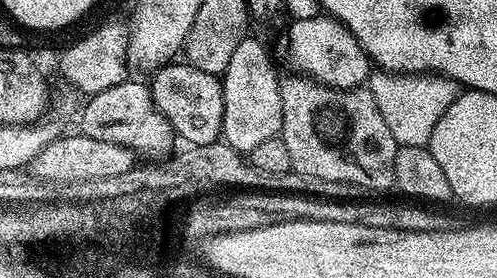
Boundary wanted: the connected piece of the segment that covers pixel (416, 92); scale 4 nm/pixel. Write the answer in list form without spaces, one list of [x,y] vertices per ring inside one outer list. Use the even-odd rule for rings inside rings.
[[[383,69],[373,70],[369,74],[366,87],[378,104],[382,121],[386,121],[394,141],[400,147],[427,147],[438,117],[442,117],[442,113],[450,109],[458,94],[458,85],[452,79],[445,79],[443,75],[398,75]]]

